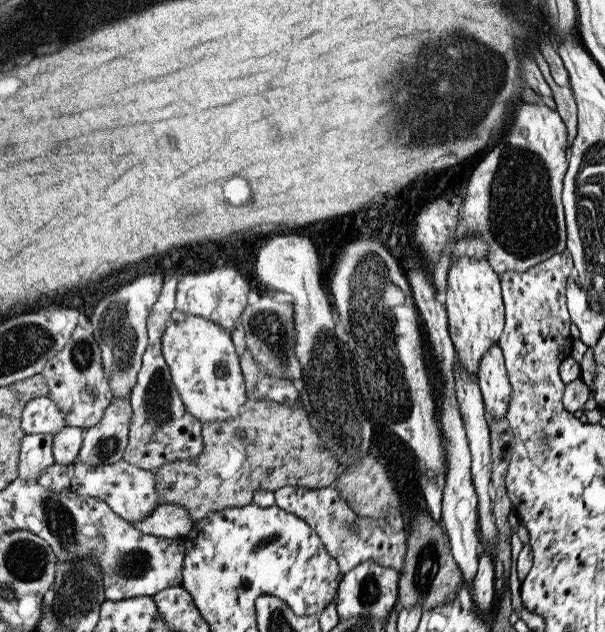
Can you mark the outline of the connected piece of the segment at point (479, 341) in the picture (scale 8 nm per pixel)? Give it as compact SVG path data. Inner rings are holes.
M488 255L482 259L460 257L448 269L448 287L446 287L446 315L448 315L448 337L458 355L462 367L468 373L476 373L482 357L490 351L492 345L498 345L498 339L506 327L506 305L502 297L502 283L498 271L490 267Z

